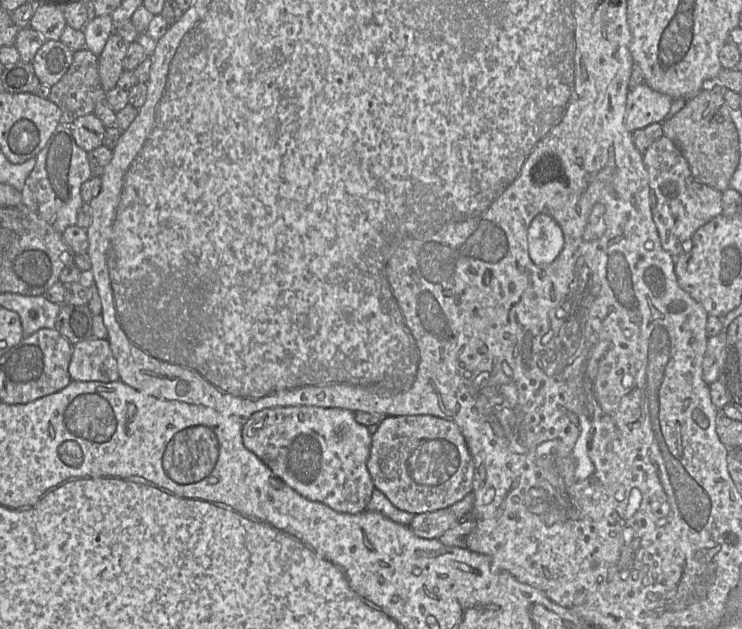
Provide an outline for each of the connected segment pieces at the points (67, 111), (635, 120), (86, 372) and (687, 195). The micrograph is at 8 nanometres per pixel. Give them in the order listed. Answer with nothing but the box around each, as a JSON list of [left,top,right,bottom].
[[48,48,105,126],[625,83,673,132],[69,336,119,381],[643,135,723,258]]

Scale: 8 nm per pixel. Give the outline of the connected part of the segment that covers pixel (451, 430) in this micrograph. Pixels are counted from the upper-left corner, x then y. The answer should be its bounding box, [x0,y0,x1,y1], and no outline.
[367,415,474,514]

